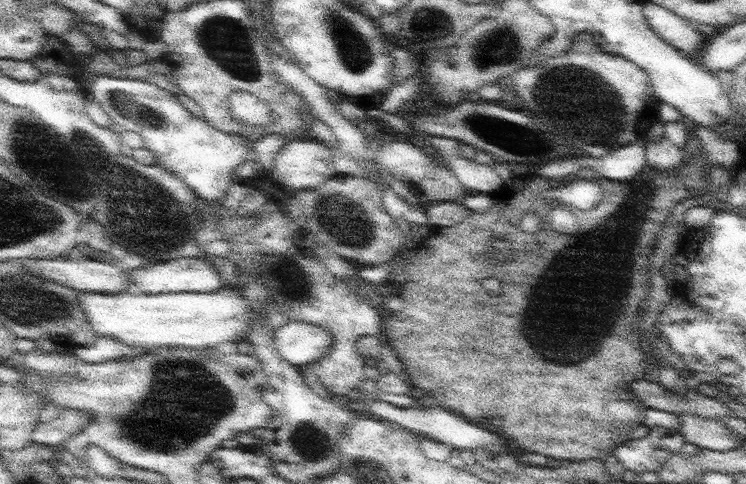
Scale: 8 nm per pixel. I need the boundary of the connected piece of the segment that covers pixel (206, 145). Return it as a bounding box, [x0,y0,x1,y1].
[89,74,253,202]

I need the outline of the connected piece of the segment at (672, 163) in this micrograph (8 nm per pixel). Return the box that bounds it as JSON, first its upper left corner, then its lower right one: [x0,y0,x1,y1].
[645,136,684,170]

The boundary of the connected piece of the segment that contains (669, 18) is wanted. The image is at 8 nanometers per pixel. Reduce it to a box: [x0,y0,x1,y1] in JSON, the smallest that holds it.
[643,1,704,60]

